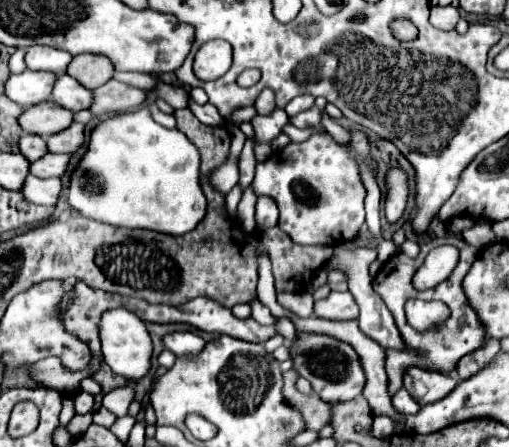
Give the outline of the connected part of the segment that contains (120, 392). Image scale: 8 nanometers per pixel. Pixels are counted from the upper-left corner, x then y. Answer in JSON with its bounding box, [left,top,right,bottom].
[103,388,135,416]

